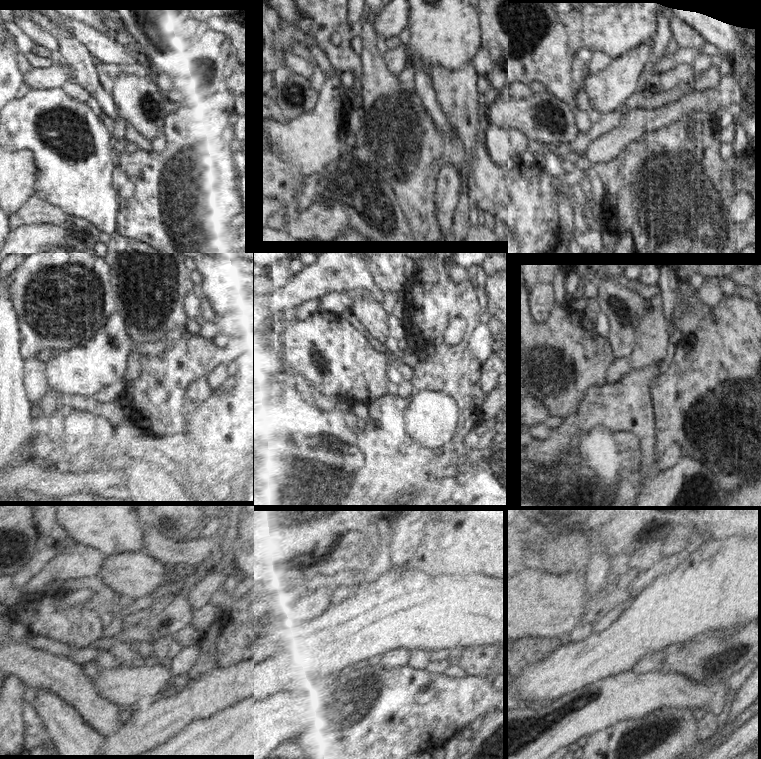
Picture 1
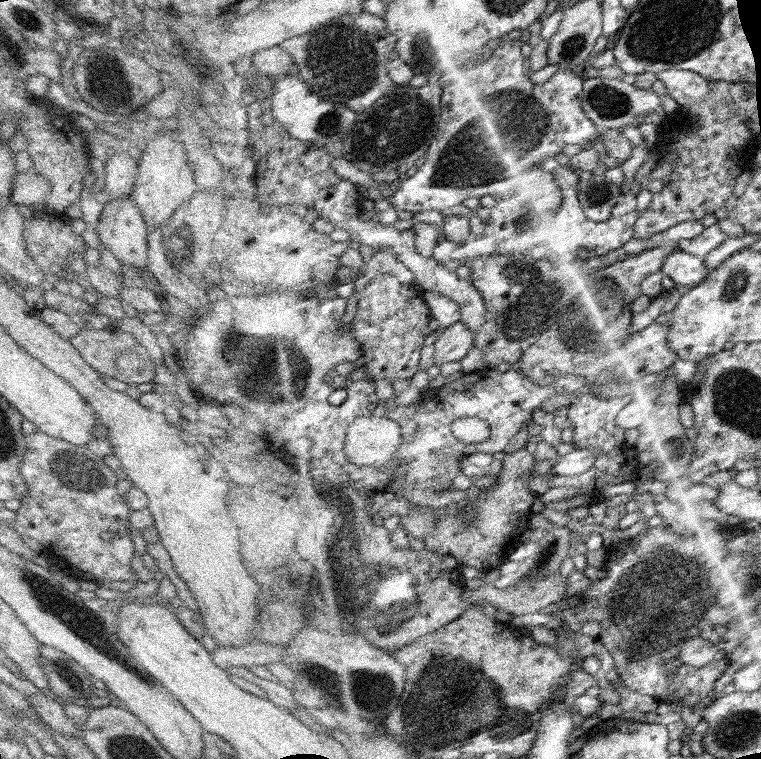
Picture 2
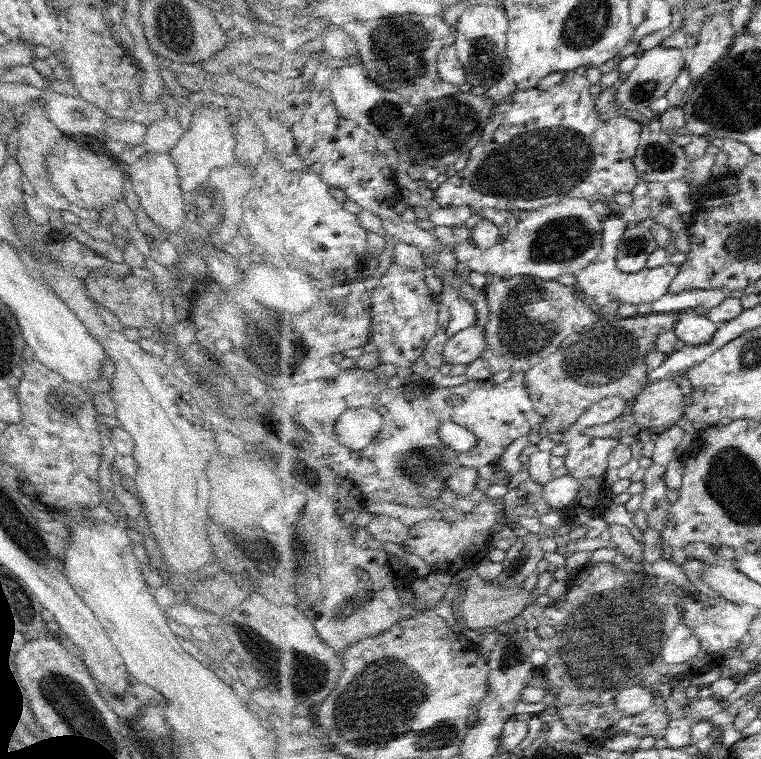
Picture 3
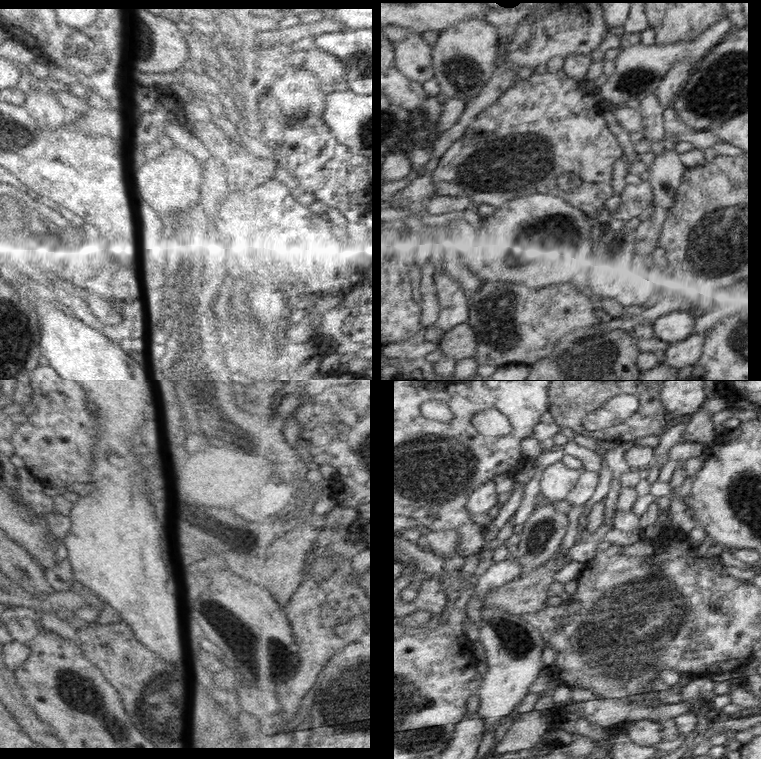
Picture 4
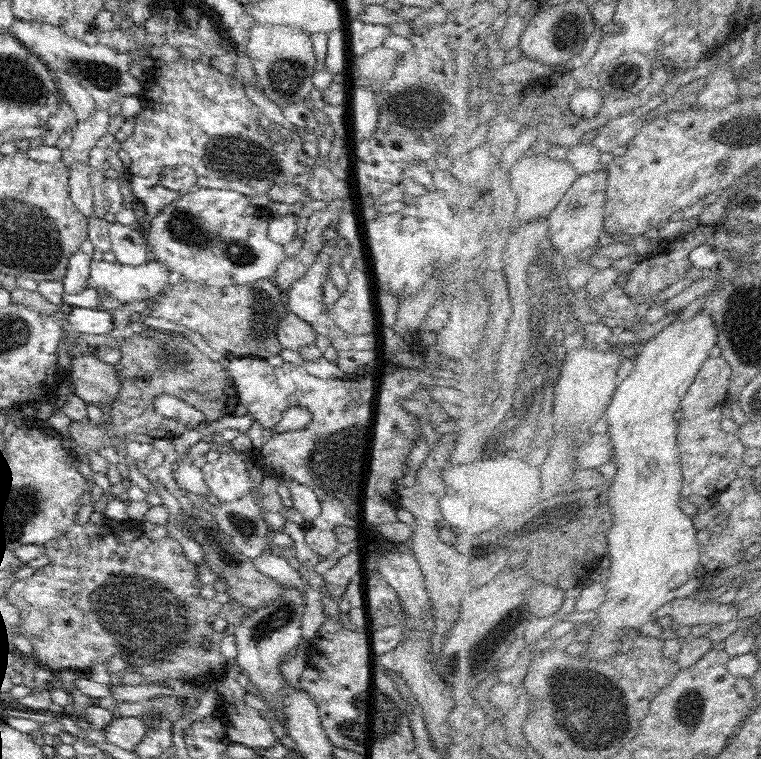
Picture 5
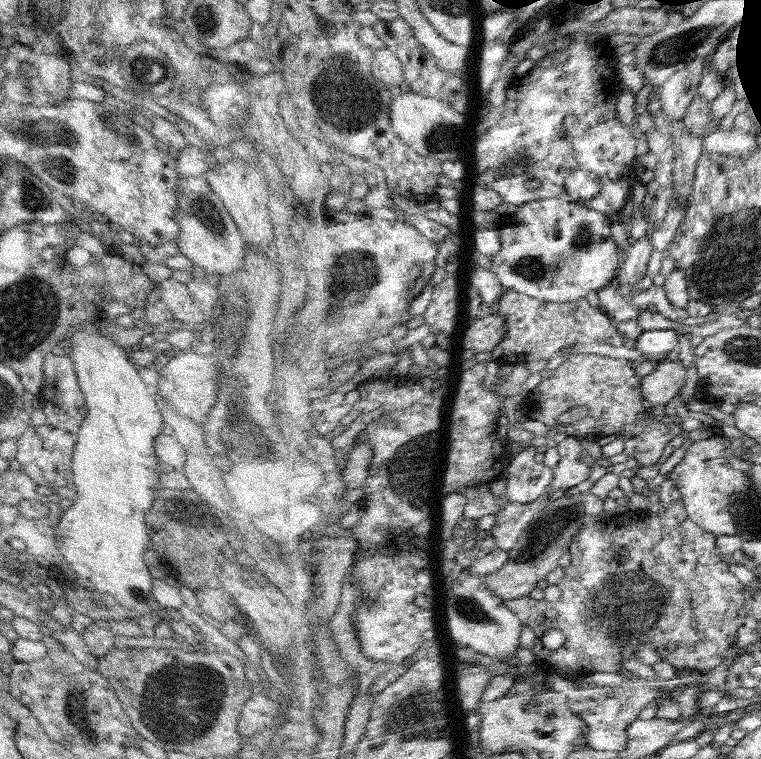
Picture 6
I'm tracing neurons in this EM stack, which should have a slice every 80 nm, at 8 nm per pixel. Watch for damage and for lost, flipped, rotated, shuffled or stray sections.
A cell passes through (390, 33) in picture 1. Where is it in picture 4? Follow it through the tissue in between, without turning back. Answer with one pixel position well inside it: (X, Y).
(674, 327)

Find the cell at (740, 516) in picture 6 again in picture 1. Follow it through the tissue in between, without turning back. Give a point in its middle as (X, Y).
(511, 33)

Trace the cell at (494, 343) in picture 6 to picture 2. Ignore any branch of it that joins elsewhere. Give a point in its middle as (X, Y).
(454, 344)

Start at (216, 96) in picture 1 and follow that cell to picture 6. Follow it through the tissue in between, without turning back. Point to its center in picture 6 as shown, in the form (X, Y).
(561, 120)

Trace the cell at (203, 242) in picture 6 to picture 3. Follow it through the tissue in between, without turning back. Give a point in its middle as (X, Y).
(154, 179)

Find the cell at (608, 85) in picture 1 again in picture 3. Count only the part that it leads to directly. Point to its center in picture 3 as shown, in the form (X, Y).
(735, 586)

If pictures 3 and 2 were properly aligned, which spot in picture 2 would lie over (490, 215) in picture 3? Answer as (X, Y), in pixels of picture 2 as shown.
(460, 204)

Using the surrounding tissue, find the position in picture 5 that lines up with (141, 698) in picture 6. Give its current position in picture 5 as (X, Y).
(626, 705)

